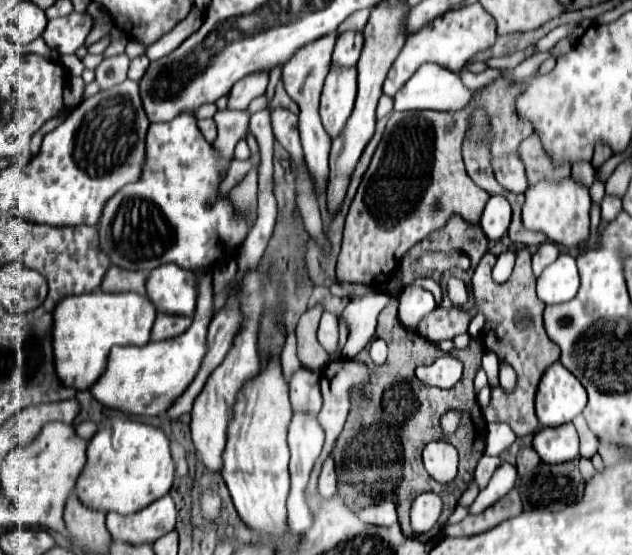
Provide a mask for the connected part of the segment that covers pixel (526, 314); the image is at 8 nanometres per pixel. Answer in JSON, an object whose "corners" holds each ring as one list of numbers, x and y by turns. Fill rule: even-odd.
{"corners":[[522,249,524,253,518,253,514,271,510,279,502,285,496,285,490,277,490,271,496,263,496,259,486,253,472,277,472,293,475,299,476,314,486,315,486,325,482,329,484,337,484,347,488,351,494,351,500,359,510,363,516,371,516,389,514,391,504,391,501,387,491,390,491,399,488,407,483,408,482,414,486,422,504,422,512,427,516,437,524,437,540,427,538,417,534,413,534,397,536,389,540,383,540,377,544,371,558,361,560,357,560,347,550,341,550,337,544,331,542,325,542,311,544,303,536,297,536,279,530,269,530,253]]}

